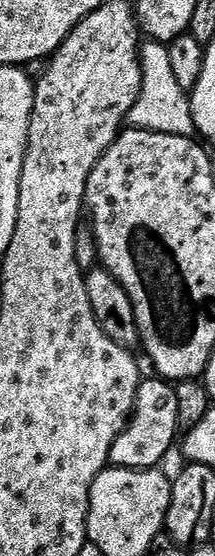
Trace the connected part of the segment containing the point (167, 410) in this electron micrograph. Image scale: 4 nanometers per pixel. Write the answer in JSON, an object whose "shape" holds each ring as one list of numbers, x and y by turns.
{"shape":[[160,377,142,378,137,390,137,404,119,437,111,445,109,463,114,467,126,467,143,471,156,468,165,459,165,454,173,447,179,432,179,401,177,388,172,382]]}

